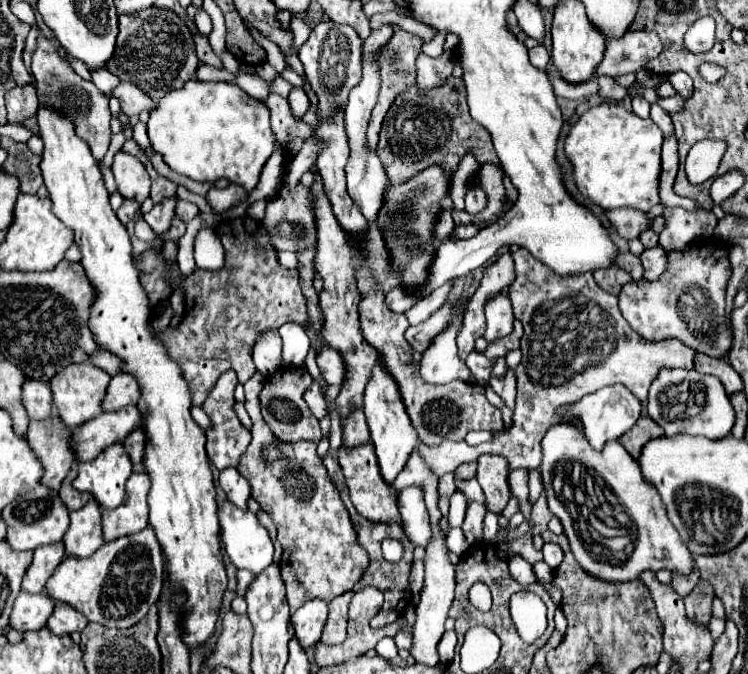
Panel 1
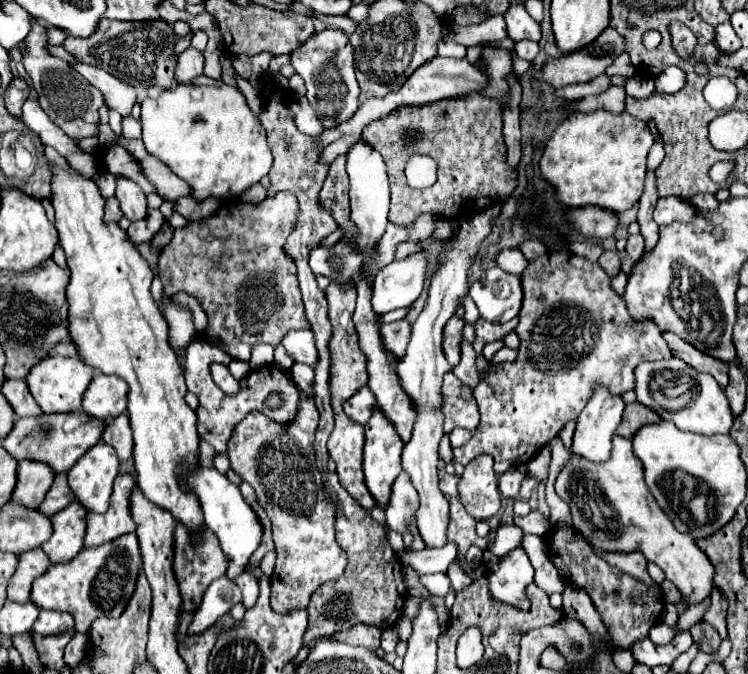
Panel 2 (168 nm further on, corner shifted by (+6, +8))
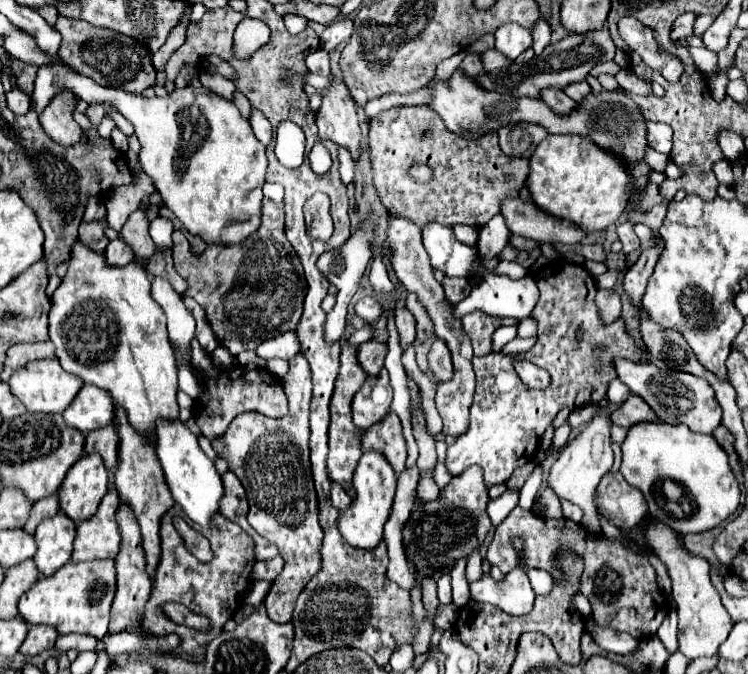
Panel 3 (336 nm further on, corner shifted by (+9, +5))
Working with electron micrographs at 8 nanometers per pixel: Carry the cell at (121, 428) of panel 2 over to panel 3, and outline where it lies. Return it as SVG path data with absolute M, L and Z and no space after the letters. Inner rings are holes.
M115 425L91 431L85 437L85 453L99 453L107 469L115 467L119 463L119 433Z

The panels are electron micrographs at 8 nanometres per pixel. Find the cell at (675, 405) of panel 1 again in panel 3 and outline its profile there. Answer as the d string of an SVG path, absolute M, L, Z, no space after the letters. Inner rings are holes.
M617 359L617 375L631 389L631 393L645 399L645 403L665 423L685 423L691 431L707 435L721 425L721 407L715 399L715 391L701 377L681 371L661 371L653 363L631 363L627 359Z

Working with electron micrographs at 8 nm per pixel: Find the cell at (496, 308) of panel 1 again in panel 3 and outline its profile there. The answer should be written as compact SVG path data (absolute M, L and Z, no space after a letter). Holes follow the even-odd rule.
M483 273L475 279L471 279L471 293L461 303L455 305L455 315L463 317L465 313L481 311L489 317L513 317L513 319L525 319L533 311L535 303L539 299L539 289L535 285L535 279L531 275L523 279L511 279L507 275L495 275L495 273Z

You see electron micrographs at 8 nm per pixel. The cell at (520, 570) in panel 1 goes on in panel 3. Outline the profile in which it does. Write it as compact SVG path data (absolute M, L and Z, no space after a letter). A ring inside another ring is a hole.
M521 569L509 571L501 581L495 581L491 575L481 575L481 579L469 583L469 587L471 599L491 603L509 615L527 615L533 609L535 593L529 577Z

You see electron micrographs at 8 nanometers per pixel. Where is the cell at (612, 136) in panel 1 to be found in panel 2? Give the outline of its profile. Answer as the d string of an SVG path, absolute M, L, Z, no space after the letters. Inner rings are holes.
M606 110L590 112L590 114L572 114L560 122L560 126L552 132L546 142L544 154L540 158L540 174L554 188L560 204L568 208L580 206L598 206L608 212L624 212L632 208L644 190L646 178L646 156L654 144L654 136L646 122L630 116L630 114L612 114Z

